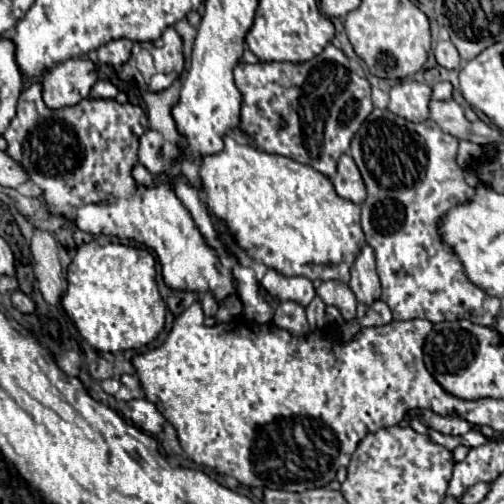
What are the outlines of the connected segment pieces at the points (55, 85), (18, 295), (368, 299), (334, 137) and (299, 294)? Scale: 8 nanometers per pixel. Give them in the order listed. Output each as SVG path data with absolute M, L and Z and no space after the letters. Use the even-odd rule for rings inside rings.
M69 58L43 76L43 100L49 108L75 106L89 96L97 80L97 66L89 58Z
M15 290L15 292L11 294L11 304L13 304L13 308L17 308L17 310L23 312L23 314L31 314L31 312L35 312L35 304L33 304L33 300L31 300L27 294L23 294L21 290Z
M365 244L359 250L359 254L357 254L357 258L351 266L349 288L355 294L357 302L363 302L367 306L381 298L381 284L377 282L377 272L375 272L375 262L373 262L373 248L369 244Z
M327 44L319 56L297 64L237 62L233 78L243 96L239 130L253 140L253 146L307 164L327 178L335 176L339 156L349 150L353 134L373 110L367 78L359 76L333 44Z
M271 268L259 284L265 288L267 294L271 294L279 302L293 300L307 308L309 302L315 298L315 288L311 280L305 276L283 276L281 272Z

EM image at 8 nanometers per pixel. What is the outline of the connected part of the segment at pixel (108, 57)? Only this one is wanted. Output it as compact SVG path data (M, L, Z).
M121 38L121 40L111 40L111 42L107 42L105 46L101 46L101 48L97 50L99 62L101 62L101 64L109 64L109 66L113 66L113 68L119 68L119 66L123 66L123 64L129 60L129 56L131 56L131 46L133 46L133 42L131 42L131 40L125 40L125 38Z

